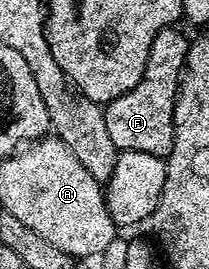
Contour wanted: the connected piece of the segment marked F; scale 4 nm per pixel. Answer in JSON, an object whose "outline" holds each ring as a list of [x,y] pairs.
{"outline":[[[174,25],[155,33],[151,53],[147,53],[147,69],[143,69],[139,85],[123,93],[123,97],[115,97],[115,101],[104,104],[107,133],[111,141],[115,141],[118,152],[138,151],[165,157],[173,148],[173,110],[191,42],[190,36],[185,36],[179,28]]]}

